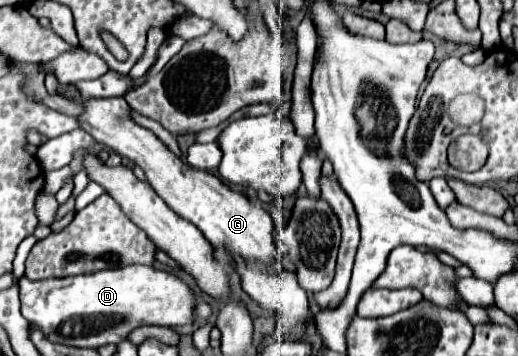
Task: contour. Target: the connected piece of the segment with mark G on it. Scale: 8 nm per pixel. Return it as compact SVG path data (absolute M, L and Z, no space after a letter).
M64 84L64 94L62 94L66 100L72 100L72 102L80 102L84 106L84 112L78 116L78 124L82 130L86 130L98 144L104 144L108 146L110 150L114 150L116 154L120 156L126 156L130 158L134 164L138 164L144 174L146 174L146 180L150 182L150 186L156 190L156 194L184 220L192 222L202 234L204 238L212 244L212 246L226 246L230 248L234 254L246 258L250 264L270 264L270 260L276 260L278 258L278 246L276 246L276 238L274 238L274 220L270 218L270 214L252 204L246 194L242 192L236 192L232 190L226 182L222 182L218 176L206 172L206 170L196 170L188 164L184 164L180 158L176 158L164 144L162 140L150 132L148 128L136 124L130 116L130 104L124 100L124 98L86 98L82 100L82 96L78 94L78 88L74 84Z

